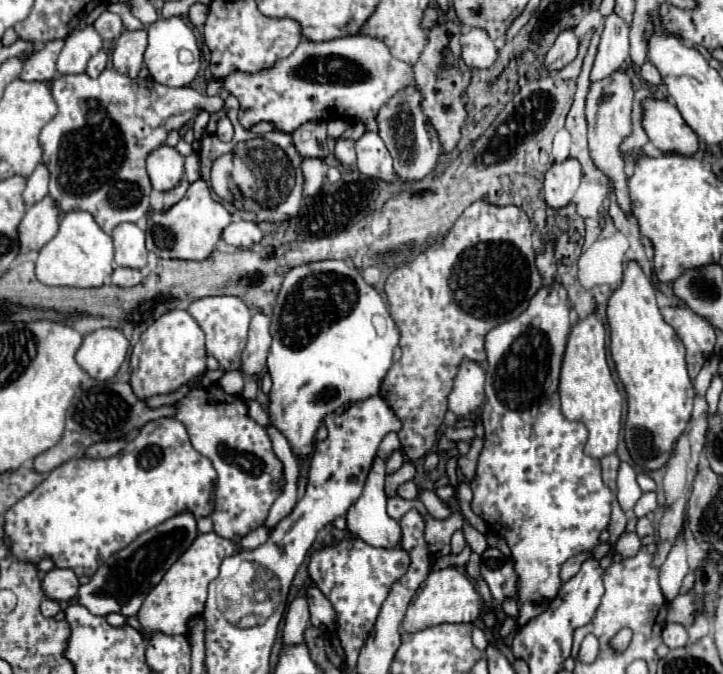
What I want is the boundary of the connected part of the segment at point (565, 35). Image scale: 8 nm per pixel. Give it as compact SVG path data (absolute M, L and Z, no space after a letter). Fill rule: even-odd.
M573 28L563 30L557 36L553 48L545 56L545 68L547 70L559 70L559 68L567 66L569 62L575 60L577 48L579 48L579 36L575 34L575 30Z

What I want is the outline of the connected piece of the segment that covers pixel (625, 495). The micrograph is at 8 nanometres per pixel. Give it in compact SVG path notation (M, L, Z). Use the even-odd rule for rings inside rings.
M621 462L619 476L617 476L617 500L619 500L623 512L629 512L637 504L641 494L643 494L639 490L637 482L635 482L635 476L637 476L635 470L629 464Z

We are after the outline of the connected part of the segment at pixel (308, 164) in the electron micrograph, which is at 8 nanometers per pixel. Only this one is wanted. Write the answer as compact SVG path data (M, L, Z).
M305 158L303 160L303 164L301 164L303 178L305 178L303 196L313 196L321 188L321 184L323 184L323 180L327 176L327 168L329 166L321 158Z

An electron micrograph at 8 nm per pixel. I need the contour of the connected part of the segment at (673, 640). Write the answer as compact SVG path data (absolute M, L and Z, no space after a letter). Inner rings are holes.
M667 624L663 628L663 642L673 650L673 648L683 648L687 646L687 630L681 624Z

